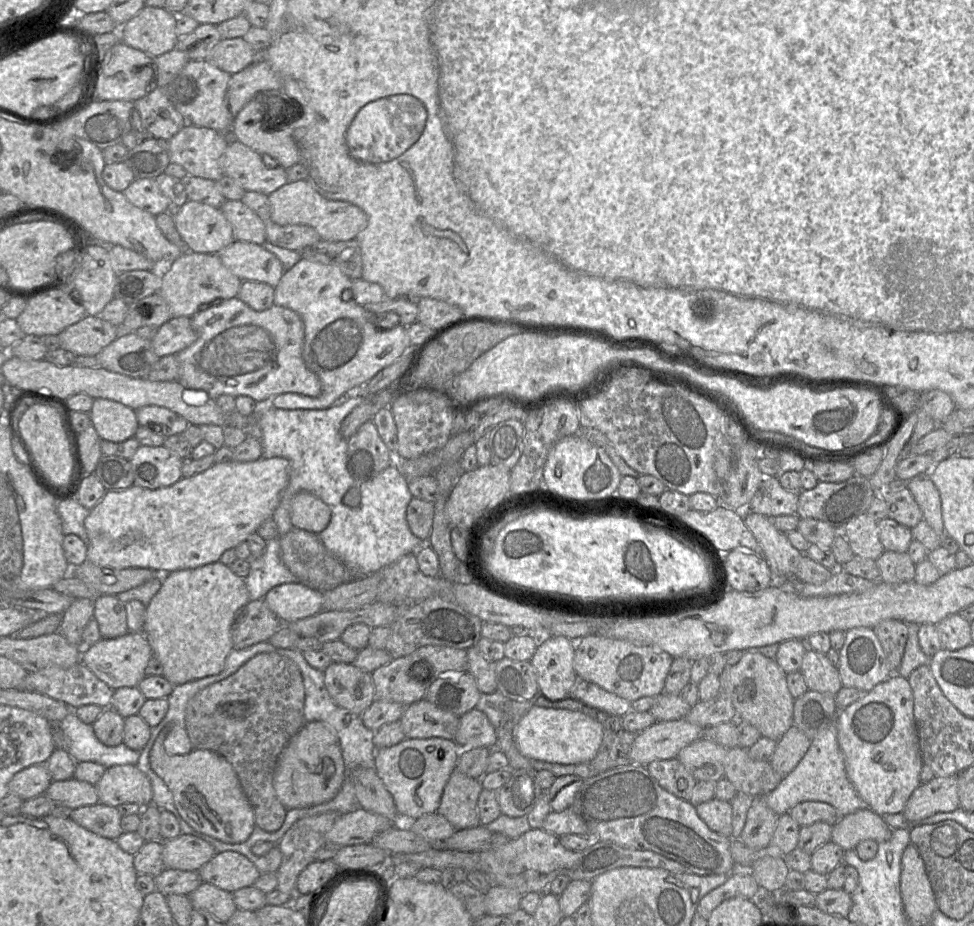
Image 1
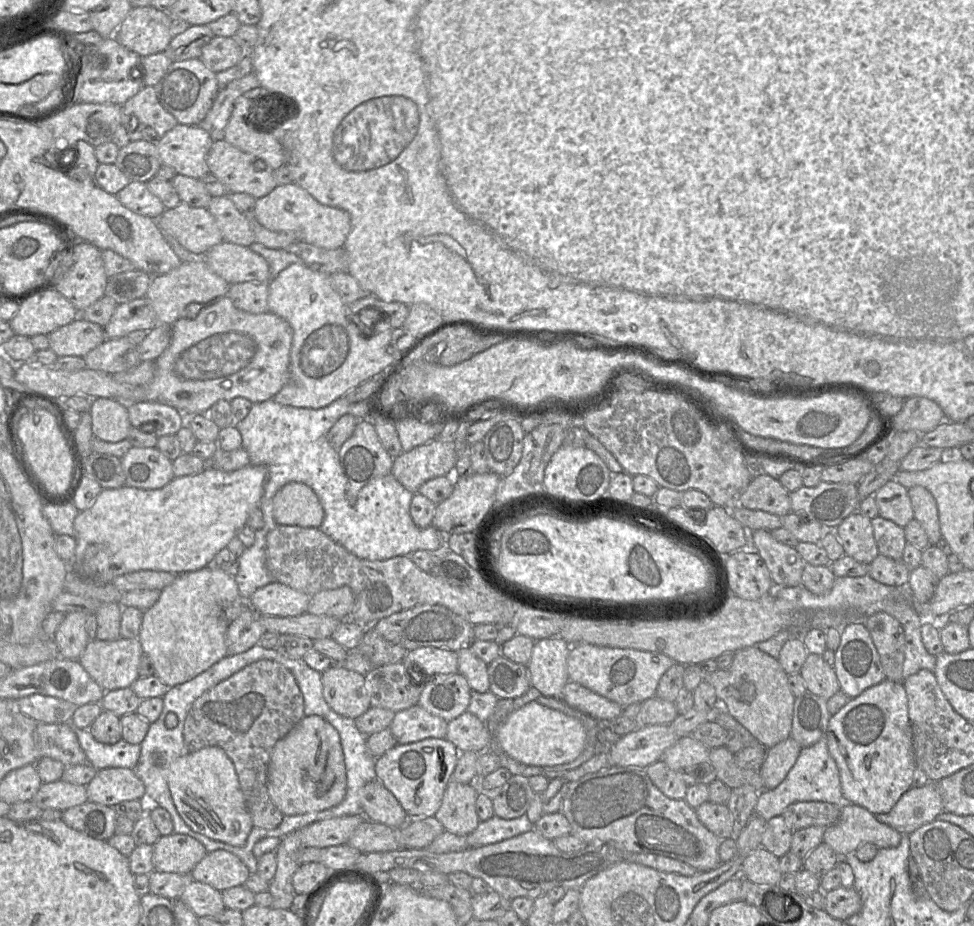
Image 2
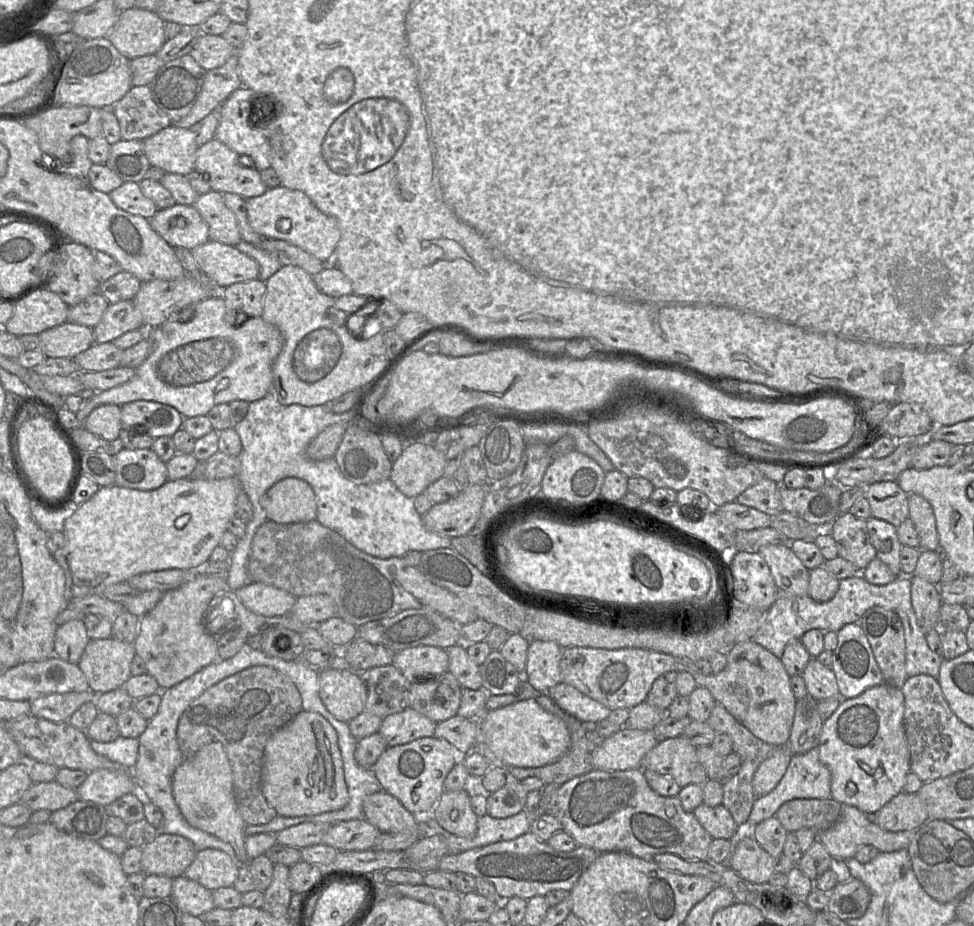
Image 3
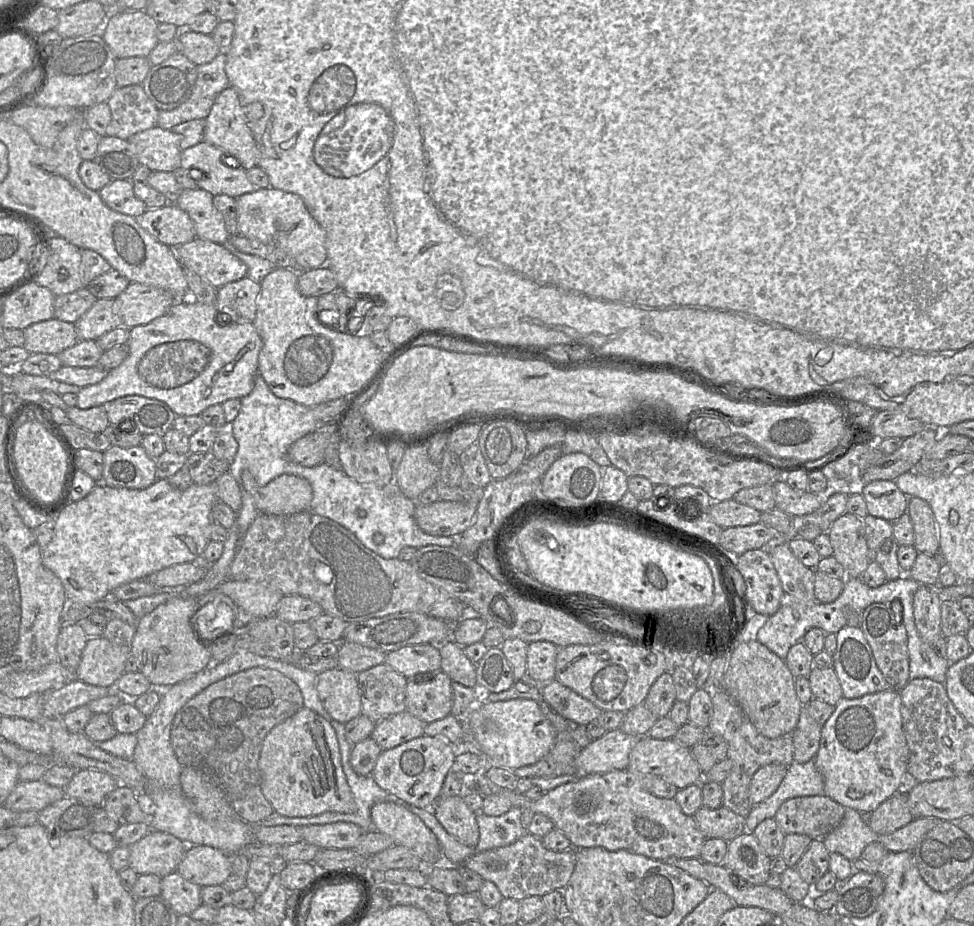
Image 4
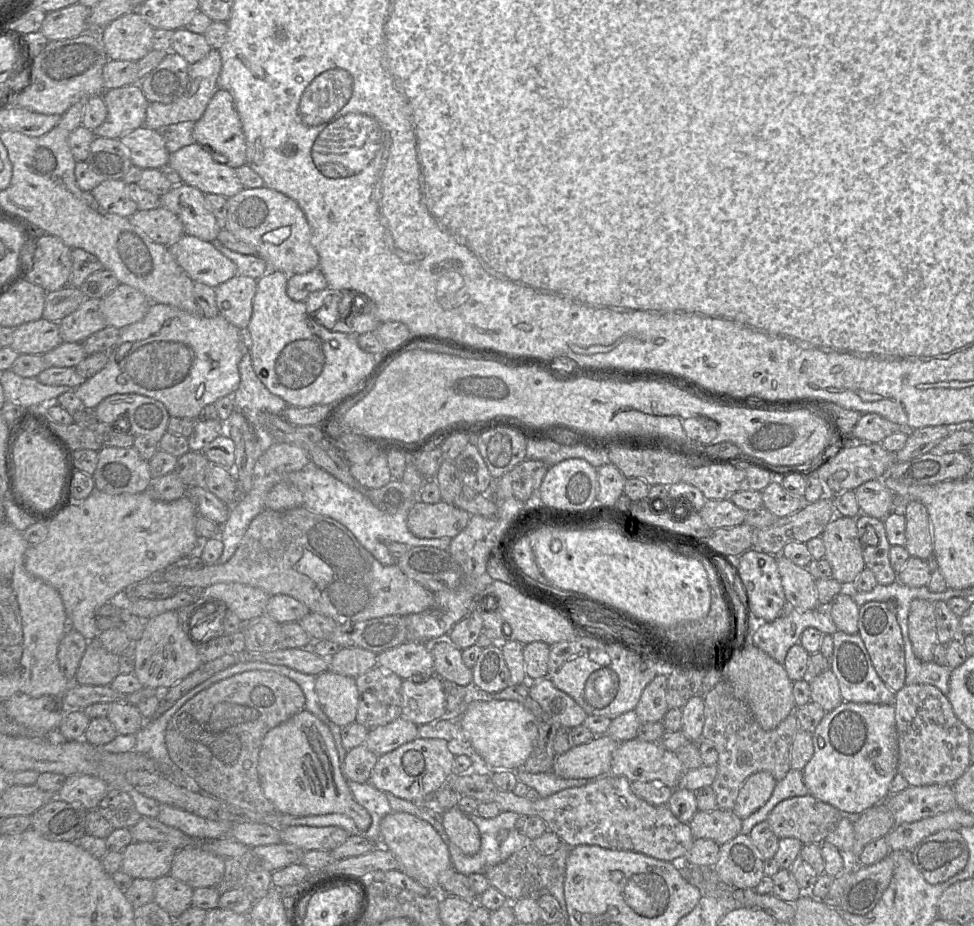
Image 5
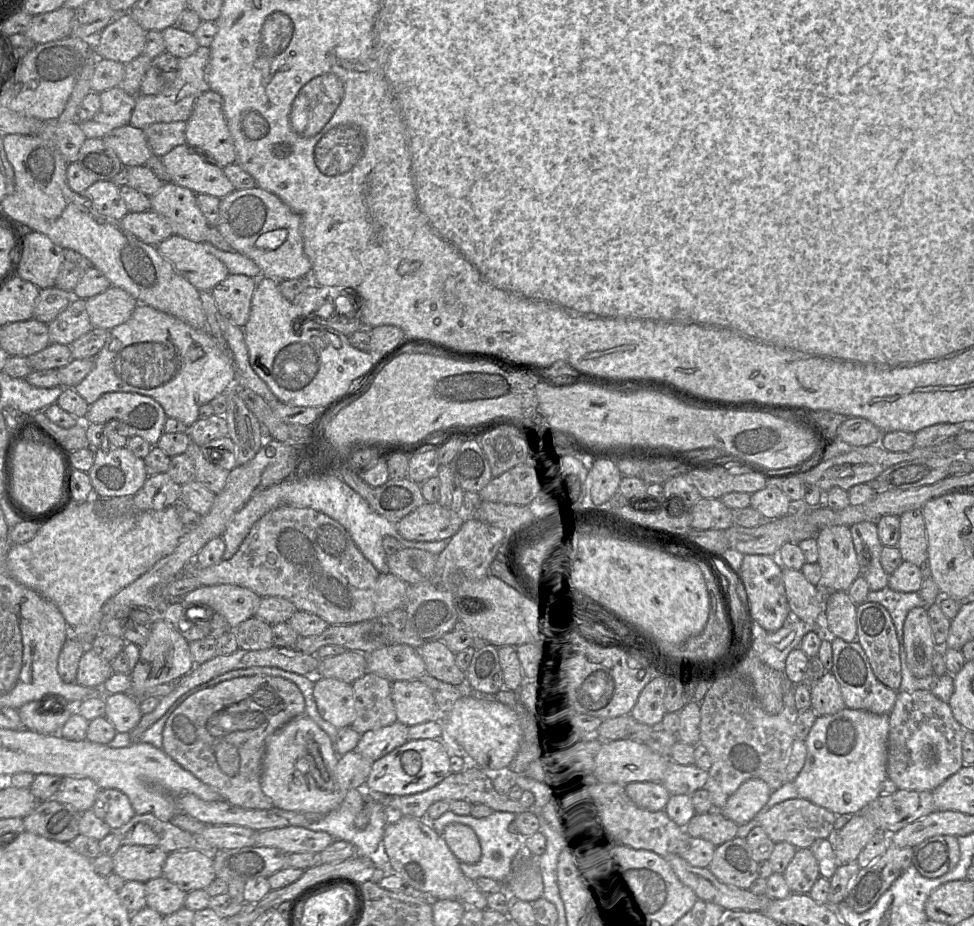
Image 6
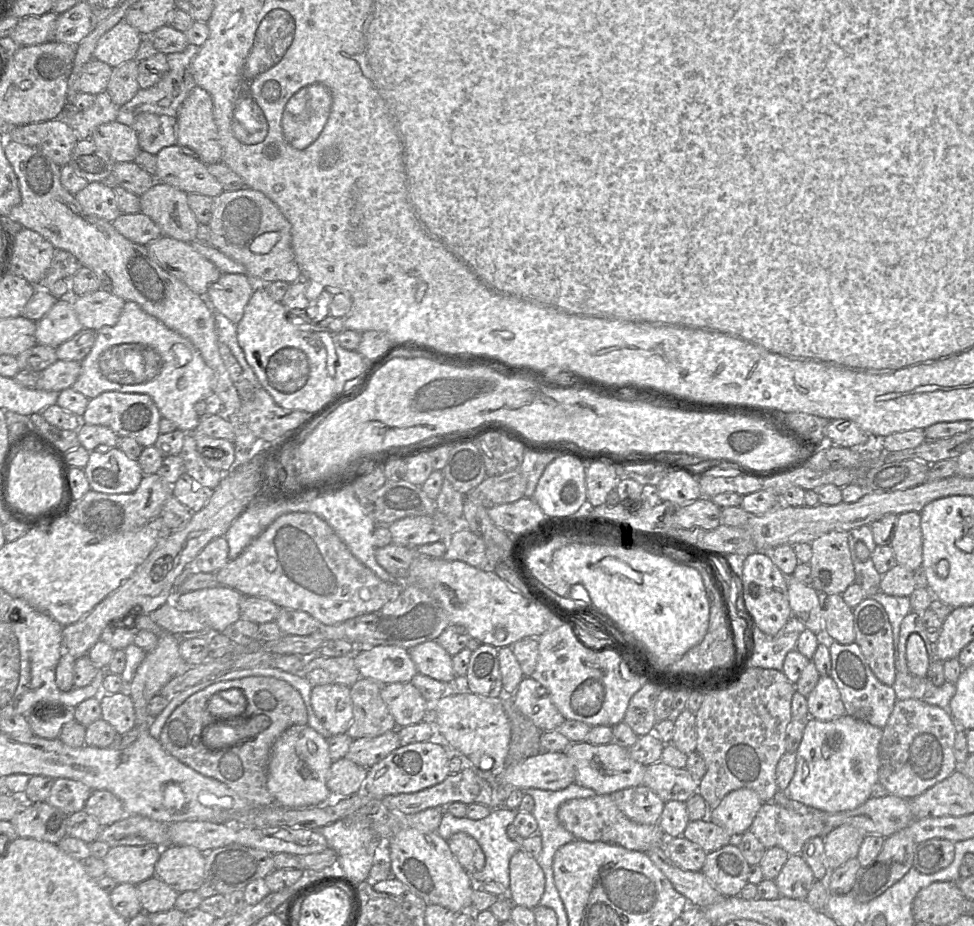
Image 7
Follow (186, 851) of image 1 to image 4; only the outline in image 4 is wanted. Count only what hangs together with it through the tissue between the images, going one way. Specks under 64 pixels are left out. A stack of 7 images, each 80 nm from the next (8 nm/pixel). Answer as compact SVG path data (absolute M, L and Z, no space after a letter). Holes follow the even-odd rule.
M151 830L130 847L128 867L138 875L164 877L176 871L187 845L174 835Z

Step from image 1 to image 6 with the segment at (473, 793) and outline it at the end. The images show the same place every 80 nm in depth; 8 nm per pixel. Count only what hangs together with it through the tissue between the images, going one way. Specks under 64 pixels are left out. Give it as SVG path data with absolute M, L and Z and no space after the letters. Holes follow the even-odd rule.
M450 823L442 836L459 862L477 863L482 854L480 841L475 831L462 823Z

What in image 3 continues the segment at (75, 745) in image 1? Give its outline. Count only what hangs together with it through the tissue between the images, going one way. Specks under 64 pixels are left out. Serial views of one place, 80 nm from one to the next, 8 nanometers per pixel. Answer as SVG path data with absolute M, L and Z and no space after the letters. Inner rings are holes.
M119 736L112 742L97 742L91 740L90 745L96 753L118 763L122 768L133 770L137 762L139 751L138 738Z

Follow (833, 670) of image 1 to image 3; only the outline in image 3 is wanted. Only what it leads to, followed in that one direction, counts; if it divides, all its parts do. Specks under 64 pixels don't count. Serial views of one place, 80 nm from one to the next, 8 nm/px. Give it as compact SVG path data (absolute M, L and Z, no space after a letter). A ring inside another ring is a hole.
M816 657L809 660L801 677L805 682L808 695L815 700L839 696L838 683L832 668L823 665Z

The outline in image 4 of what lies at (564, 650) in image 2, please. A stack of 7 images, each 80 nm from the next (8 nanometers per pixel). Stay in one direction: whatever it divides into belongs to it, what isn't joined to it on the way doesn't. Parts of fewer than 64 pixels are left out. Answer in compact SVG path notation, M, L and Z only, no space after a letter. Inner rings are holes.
M548 641L528 644L526 673L539 685L555 679L555 666L558 647Z

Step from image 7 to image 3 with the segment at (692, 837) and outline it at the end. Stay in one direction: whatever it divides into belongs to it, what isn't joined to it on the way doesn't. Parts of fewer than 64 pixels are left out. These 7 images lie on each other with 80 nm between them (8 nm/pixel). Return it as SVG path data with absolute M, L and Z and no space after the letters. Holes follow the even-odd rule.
M702 803L693 813L713 839L730 840L739 828L731 813L723 805L711 807Z

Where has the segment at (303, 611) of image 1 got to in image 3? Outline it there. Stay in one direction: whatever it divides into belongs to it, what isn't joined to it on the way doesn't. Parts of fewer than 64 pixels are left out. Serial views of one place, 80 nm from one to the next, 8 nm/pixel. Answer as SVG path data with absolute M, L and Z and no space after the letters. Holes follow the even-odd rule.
M256 582L236 590L235 594L248 610L266 617L289 614L297 598L285 590Z

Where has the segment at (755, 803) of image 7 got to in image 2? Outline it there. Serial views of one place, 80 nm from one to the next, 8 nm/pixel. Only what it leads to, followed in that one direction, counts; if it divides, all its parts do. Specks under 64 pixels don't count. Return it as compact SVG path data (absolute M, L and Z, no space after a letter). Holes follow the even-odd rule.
M792 737L767 750L759 769L764 790L774 789L785 779L801 750L801 746Z

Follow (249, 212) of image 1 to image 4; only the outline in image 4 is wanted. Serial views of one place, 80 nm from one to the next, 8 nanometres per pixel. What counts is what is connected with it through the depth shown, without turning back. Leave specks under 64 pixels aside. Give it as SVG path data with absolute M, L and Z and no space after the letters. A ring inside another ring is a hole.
M183 189L178 198L170 203L174 203L190 216L198 238L225 244L231 235L223 214L213 204L213 197L214 195L203 189Z

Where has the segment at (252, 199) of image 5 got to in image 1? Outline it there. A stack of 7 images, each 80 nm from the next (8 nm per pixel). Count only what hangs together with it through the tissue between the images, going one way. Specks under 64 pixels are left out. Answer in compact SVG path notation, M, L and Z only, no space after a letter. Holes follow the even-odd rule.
M306 180L286 183L268 195L270 219L286 225L308 225L314 228L324 241L348 241L355 239L368 222L366 213L349 202L328 200L321 196Z

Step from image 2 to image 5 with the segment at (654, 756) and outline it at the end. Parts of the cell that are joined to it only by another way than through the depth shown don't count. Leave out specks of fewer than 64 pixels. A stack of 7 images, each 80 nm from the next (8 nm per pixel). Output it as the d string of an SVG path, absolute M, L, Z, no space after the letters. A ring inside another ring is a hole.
M608 735L596 736L590 742L571 747L568 751L558 755L554 761L552 773L565 779L596 779L610 775L613 753L620 743Z

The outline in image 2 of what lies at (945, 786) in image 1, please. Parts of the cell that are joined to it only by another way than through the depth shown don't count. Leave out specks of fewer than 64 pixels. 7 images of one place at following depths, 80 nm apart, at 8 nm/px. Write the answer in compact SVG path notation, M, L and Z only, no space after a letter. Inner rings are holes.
M929 781L922 787L912 787L900 797L890 812L874 815L878 821L888 824L901 834L913 833L922 825L933 822L939 814L945 812L936 782Z

